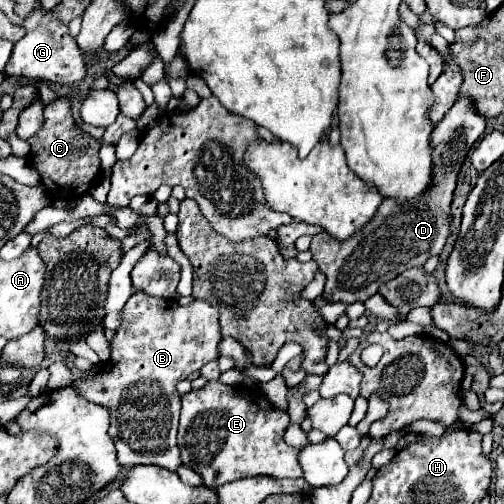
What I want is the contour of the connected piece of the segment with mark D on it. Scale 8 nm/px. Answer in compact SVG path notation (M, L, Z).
M459 98L445 118L433 128L435 132L429 138L433 148L433 192L425 192L421 200L413 204L397 204L397 200L383 200L377 214L365 228L357 230L349 240L333 240L327 232L313 236L311 254L319 270L327 276L323 298L327 302L365 302L373 296L383 282L393 280L407 268L423 266L431 256L441 254L451 226L451 200L457 186L457 176L461 164L465 162L471 146L485 132L485 118L473 110L473 102Z

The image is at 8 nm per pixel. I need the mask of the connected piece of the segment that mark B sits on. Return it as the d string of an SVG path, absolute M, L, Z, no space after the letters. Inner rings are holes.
M135 292L127 300L121 310L121 324L111 340L111 358L93 378L75 384L85 400L109 408L109 436L117 448L121 466L155 464L177 472L181 466L175 444L181 410L177 384L219 358L219 340L217 308L205 300L179 306L177 300L161 300L145 292Z

